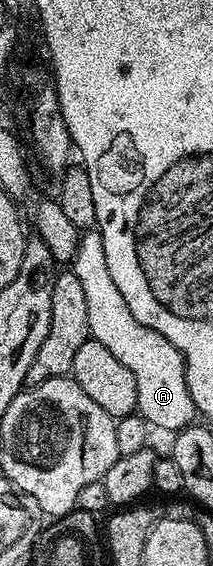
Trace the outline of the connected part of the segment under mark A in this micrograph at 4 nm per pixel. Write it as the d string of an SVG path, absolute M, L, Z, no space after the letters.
M97 228L85 230L79 236L72 271L76 279L80 279L80 287L84 287L91 338L104 343L104 347L108 347L108 351L112 351L112 355L116 355L116 359L120 359L120 363L124 363L124 367L132 371L132 379L136 379L137 412L155 430L185 429L195 420L196 410L188 391L186 364L182 353L176 351L176 347L172 347L172 343L168 343L164 335L140 324L132 311L128 311L124 295L116 291L116 283L112 283L112 275L108 275L108 259L104 259L104 243Z

